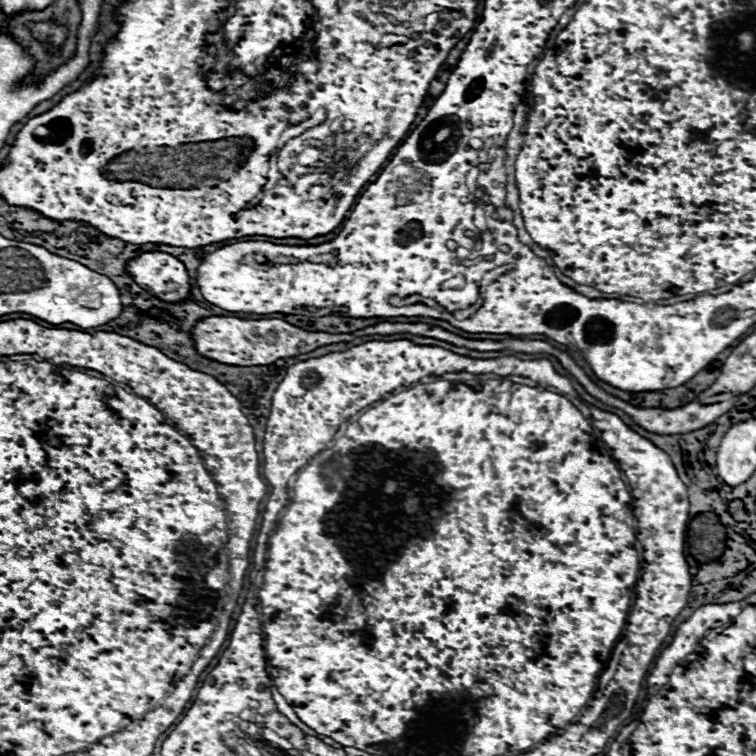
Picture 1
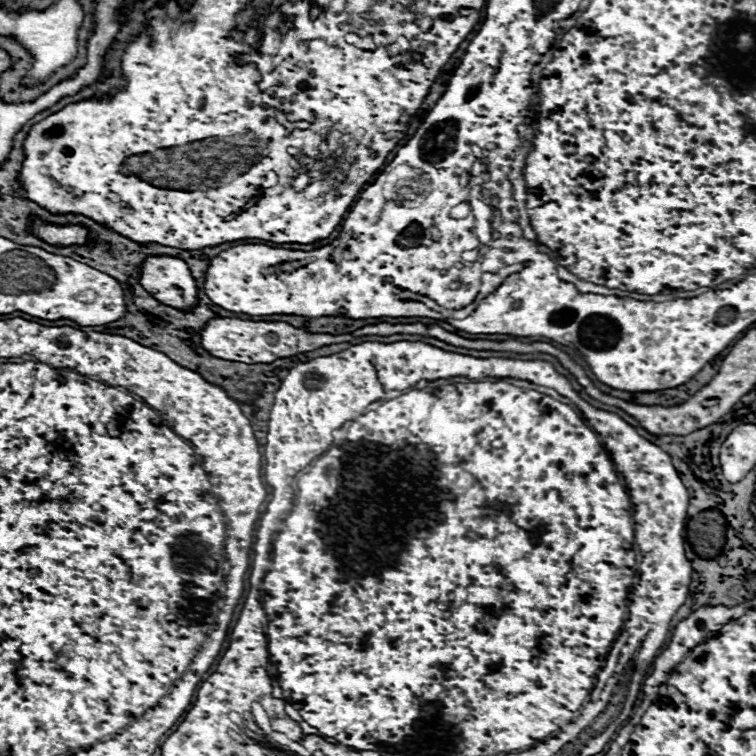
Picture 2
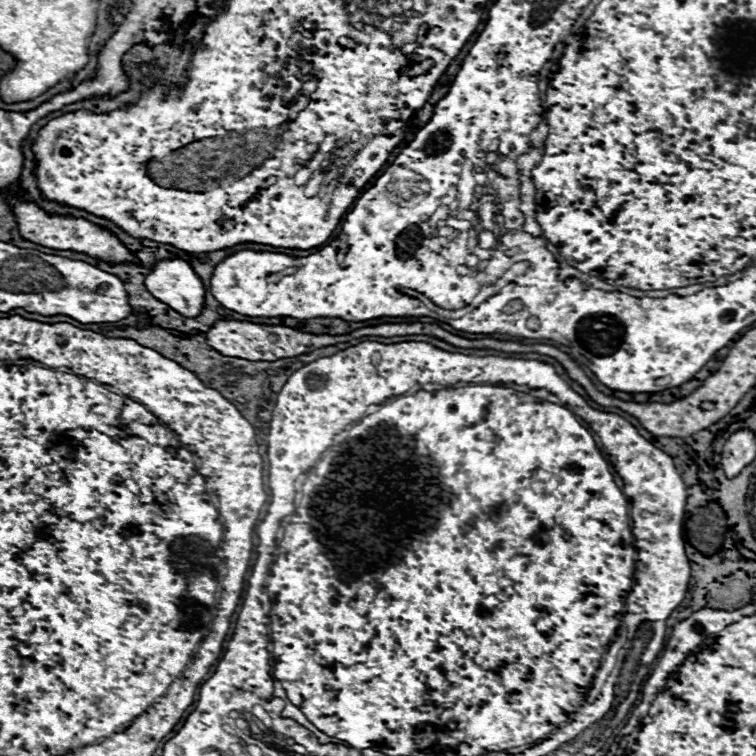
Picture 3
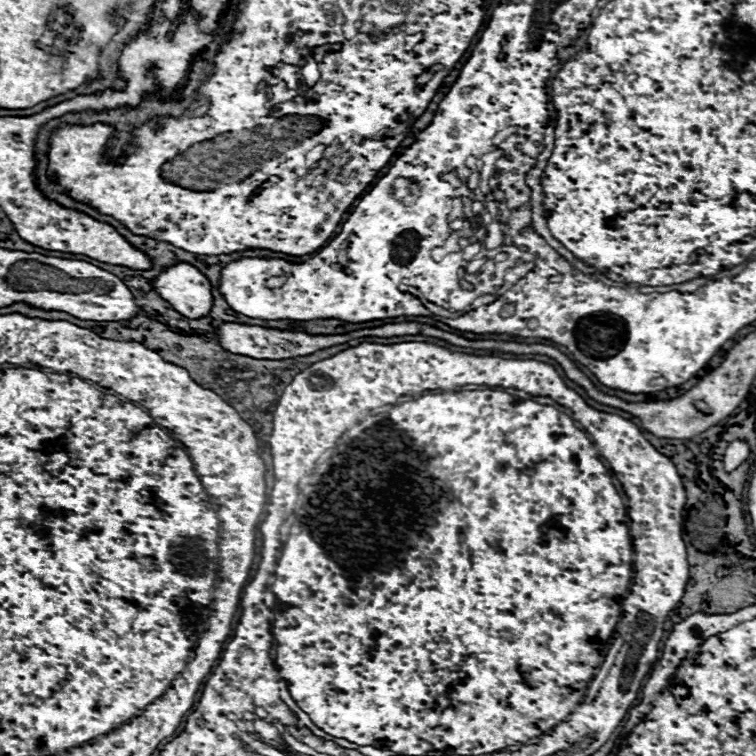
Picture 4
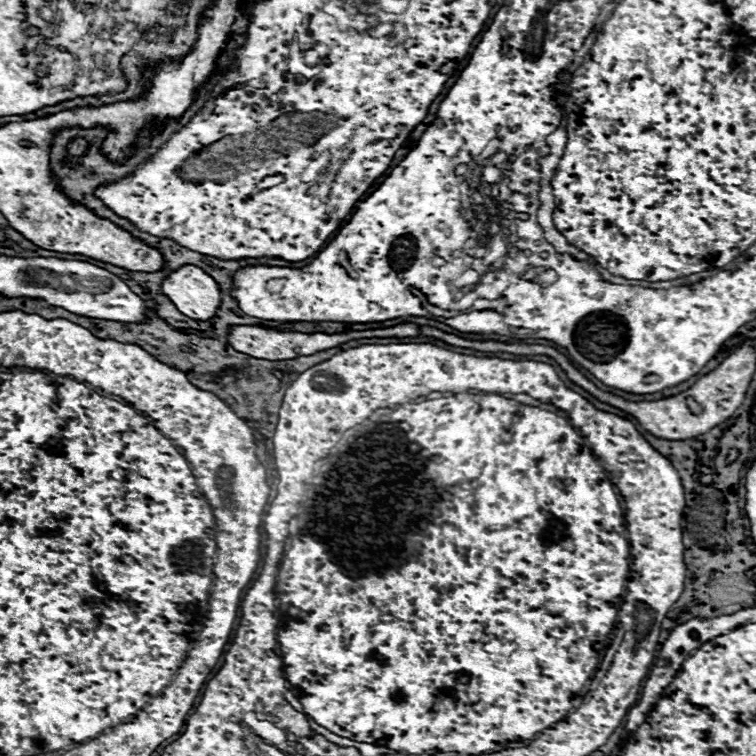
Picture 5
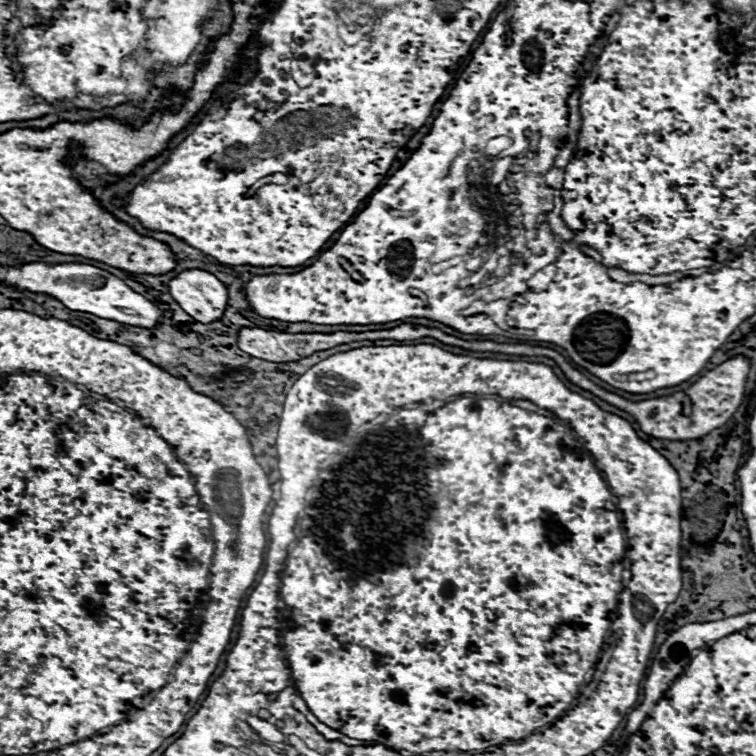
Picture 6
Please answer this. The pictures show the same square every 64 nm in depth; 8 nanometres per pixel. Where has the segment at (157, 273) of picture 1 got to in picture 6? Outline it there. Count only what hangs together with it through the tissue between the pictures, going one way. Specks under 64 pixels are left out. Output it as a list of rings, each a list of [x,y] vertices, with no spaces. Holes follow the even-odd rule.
[[[204,270],[178,274],[170,280],[168,290],[182,310],[202,324],[220,320],[228,306],[228,288],[214,274]]]

